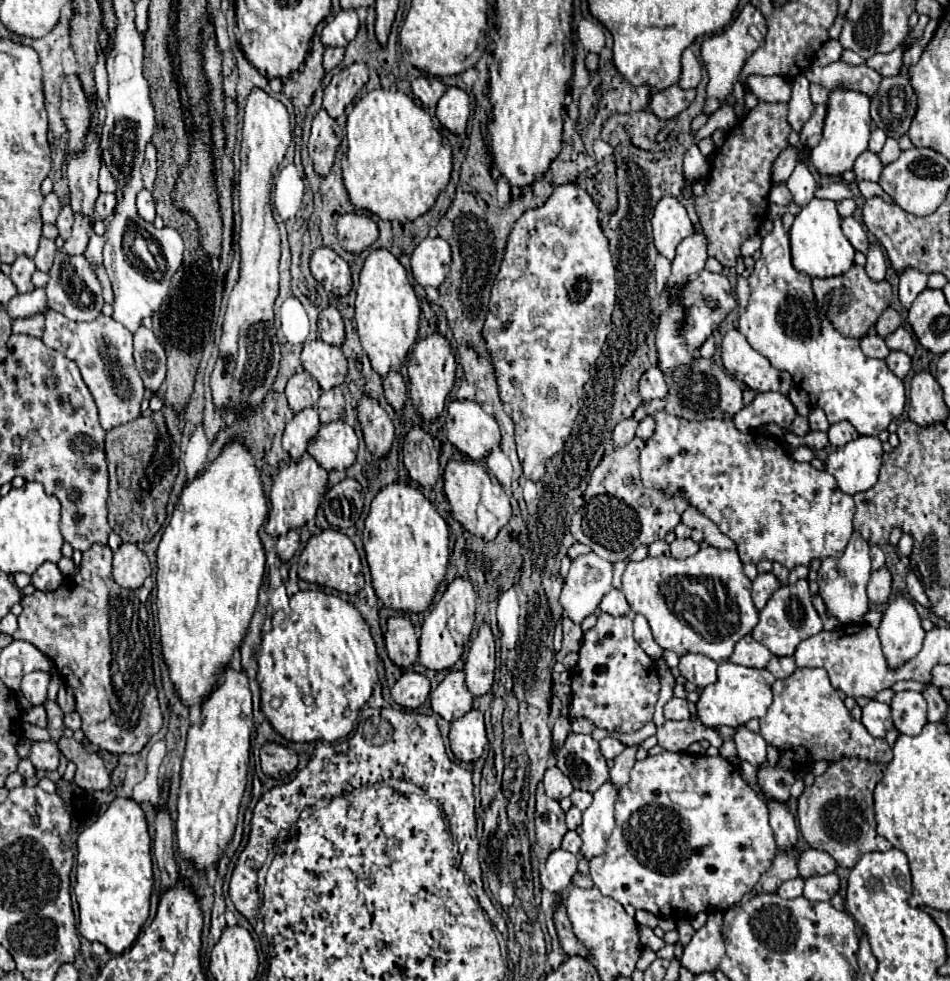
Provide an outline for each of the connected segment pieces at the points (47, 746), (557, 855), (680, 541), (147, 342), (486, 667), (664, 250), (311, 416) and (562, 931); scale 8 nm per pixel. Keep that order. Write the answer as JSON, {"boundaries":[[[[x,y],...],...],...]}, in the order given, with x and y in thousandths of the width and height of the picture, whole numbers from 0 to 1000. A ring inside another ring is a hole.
{"boundaries":[[[[34,756],[34,767],[32,767],[32,775],[34,779],[42,785],[59,785],[61,783],[61,758],[59,756]]],[[[583,866],[583,871],[577,873],[573,887],[568,889],[571,905],[575,905],[581,911],[589,911],[602,901],[606,889],[608,889],[608,875],[596,866]]],[[[712,548],[707,555],[705,555],[705,567],[709,569],[722,569],[722,567],[728,567],[737,561],[737,555],[731,552],[728,548]]],[[[147,334],[141,340],[141,367],[156,398],[166,398],[175,383],[175,359],[160,336]]],[[[507,636],[503,642],[501,652],[497,654],[488,685],[491,685],[491,699],[499,709],[507,709],[516,705],[520,693],[520,648],[516,636]]],[[[697,202],[686,220],[686,239],[693,257],[709,265],[712,251],[726,239],[731,239],[731,230],[724,222],[722,212],[712,202]]],[[[320,416],[318,420],[309,422],[309,426],[301,432],[299,444],[297,444],[297,455],[299,459],[307,465],[307,469],[314,469],[326,451],[331,442],[337,436],[337,426],[331,416]]],[[[592,922],[587,924],[587,928],[583,932],[583,940],[585,940],[585,950],[587,950],[587,956],[589,956],[589,964],[594,966],[594,970],[598,975],[602,975],[602,972],[606,972],[606,975],[621,975],[621,968],[604,954],[600,938],[596,934],[596,926]]]]}

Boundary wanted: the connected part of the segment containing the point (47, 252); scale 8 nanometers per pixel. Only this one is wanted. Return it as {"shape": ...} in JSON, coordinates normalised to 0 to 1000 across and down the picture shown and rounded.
{"shape":[[[42,243],[42,253],[36,261],[38,273],[44,275],[44,277],[51,277],[55,267],[57,267],[57,261],[59,261],[59,247],[51,245],[51,243]]]}

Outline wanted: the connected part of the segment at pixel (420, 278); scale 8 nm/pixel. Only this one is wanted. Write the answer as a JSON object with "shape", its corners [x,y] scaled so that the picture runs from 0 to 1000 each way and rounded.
{"shape":[[[446,243],[434,257],[434,279],[442,292],[461,294],[474,277],[474,251],[467,243]]]}

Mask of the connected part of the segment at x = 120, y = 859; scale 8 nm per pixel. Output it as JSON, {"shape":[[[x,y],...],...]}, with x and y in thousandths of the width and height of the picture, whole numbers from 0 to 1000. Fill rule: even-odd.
{"shape":[[[120,813],[114,826],[82,852],[80,873],[80,903],[78,911],[82,917],[82,950],[95,960],[109,962],[118,972],[135,968],[147,952],[149,942],[156,938],[158,911],[160,911],[160,877],[158,877],[158,852],[154,846],[154,832],[149,824],[137,813]]]}

